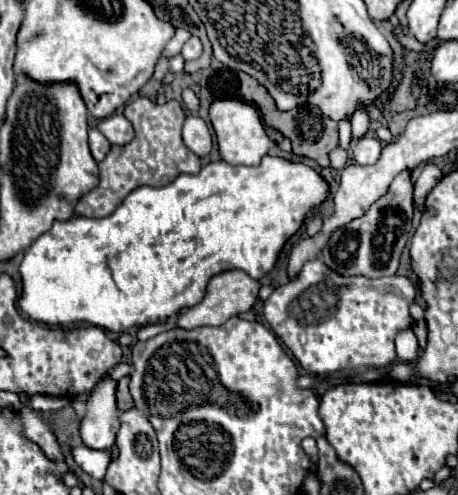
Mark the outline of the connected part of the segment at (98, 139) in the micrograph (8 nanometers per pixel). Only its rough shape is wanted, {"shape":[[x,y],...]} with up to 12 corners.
{"shape":[[89,129],[93,159],[103,161],[111,143],[97,129]]}

